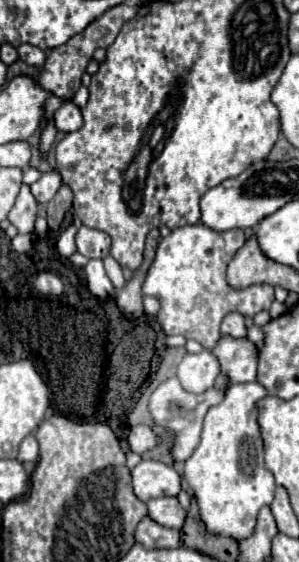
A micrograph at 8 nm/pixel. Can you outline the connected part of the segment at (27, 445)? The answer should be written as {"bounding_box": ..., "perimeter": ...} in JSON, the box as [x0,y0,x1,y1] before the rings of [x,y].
{"bounding_box":[18,435,40,463],"perimeter":[[[28,435],[20,445],[18,459],[24,463],[24,461],[38,461],[38,457],[40,457],[40,445],[34,435]]]}

